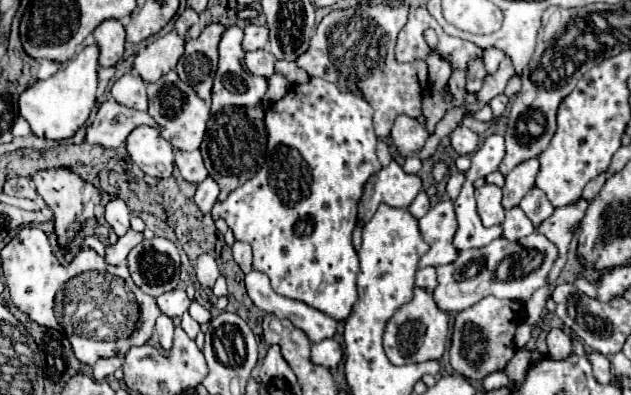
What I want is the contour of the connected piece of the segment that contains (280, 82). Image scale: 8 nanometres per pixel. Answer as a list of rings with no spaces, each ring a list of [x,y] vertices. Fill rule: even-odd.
[[[274,73],[272,79],[270,79],[270,85],[268,85],[268,93],[264,97],[264,107],[270,107],[274,101],[282,99],[289,91],[286,90],[286,87],[288,87],[288,81],[282,75]]]

